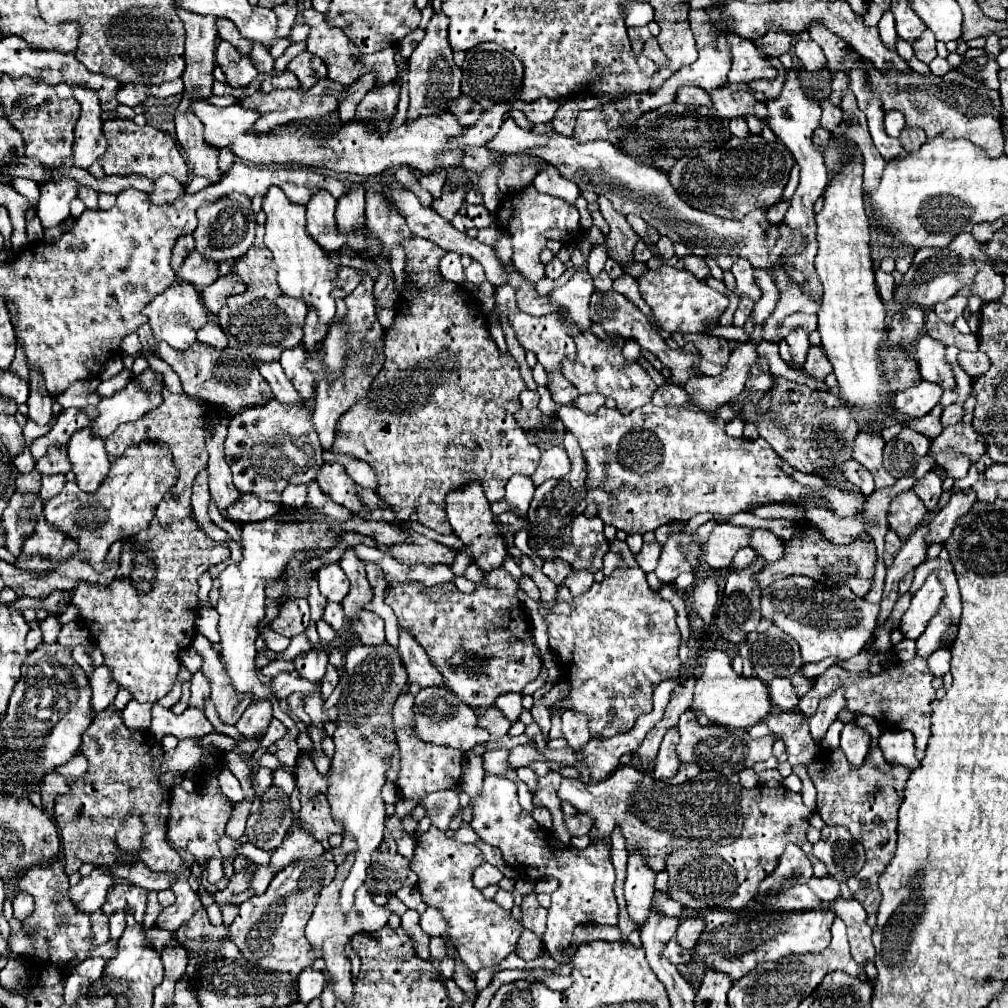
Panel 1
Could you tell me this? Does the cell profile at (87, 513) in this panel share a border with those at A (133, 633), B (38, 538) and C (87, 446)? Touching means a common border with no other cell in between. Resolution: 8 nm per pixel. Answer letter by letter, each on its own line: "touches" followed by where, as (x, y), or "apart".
A: touches (139, 530)
B: touches (60, 531)
C: touches (98, 485)

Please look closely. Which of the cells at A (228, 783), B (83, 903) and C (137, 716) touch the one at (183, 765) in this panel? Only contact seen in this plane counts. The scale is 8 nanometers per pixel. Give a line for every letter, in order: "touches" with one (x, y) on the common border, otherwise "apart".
A: apart
B: touches (104, 865)
C: touches (127, 726)

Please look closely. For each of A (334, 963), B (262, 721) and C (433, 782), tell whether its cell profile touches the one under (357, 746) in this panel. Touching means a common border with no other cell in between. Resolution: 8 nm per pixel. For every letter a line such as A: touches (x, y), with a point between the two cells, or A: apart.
A: touches (354, 891)
B: apart
C: touches (392, 719)

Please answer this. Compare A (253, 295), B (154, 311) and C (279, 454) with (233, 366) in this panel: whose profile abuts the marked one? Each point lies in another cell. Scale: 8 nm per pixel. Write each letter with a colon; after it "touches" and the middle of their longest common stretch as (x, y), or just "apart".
A: touches (243, 351)
B: touches (177, 348)
C: touches (252, 407)

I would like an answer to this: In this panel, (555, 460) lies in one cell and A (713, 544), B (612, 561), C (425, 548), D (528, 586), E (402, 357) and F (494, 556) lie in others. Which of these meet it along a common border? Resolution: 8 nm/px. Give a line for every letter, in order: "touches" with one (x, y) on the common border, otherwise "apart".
A: apart
B: apart
C: apart
D: apart
E: touches (538, 463)
F: apart

